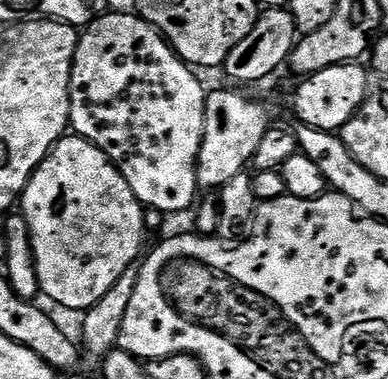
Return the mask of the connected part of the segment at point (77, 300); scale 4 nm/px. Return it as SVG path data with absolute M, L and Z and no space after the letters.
M76 133L62 137L49 150L49 156L33 170L29 184L21 192L19 211L25 216L31 233L41 295L69 311L84 313L94 307L103 293L123 277L126 269L142 258L146 208L142 207L135 193L131 193L131 185L127 185L116 165L94 143L88 143Z

